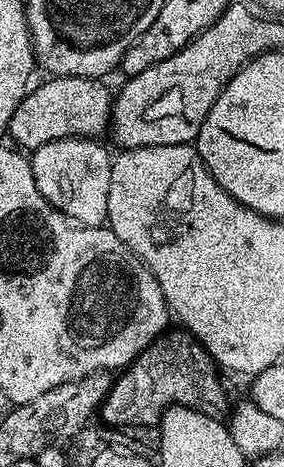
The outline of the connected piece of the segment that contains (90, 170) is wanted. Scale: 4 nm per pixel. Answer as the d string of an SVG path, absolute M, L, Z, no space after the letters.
M70 136L64 140L54 140L34 149L29 159L33 170L33 182L37 190L57 211L63 212L70 220L76 220L87 228L98 228L107 224L109 210L109 182L111 181L112 153L107 153L99 145L100 141L85 136Z

